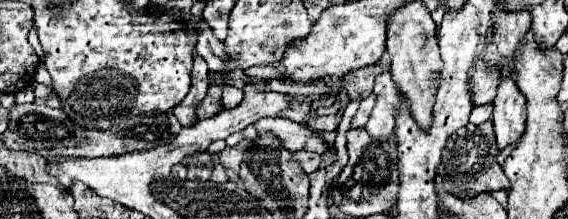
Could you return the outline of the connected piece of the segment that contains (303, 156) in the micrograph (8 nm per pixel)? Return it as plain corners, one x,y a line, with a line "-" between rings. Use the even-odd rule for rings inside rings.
296,151
294,153
294,159
302,165
302,169
310,175
310,173
314,173
318,167
320,167
320,163
322,163
322,157
318,155
318,153
310,153
310,151

